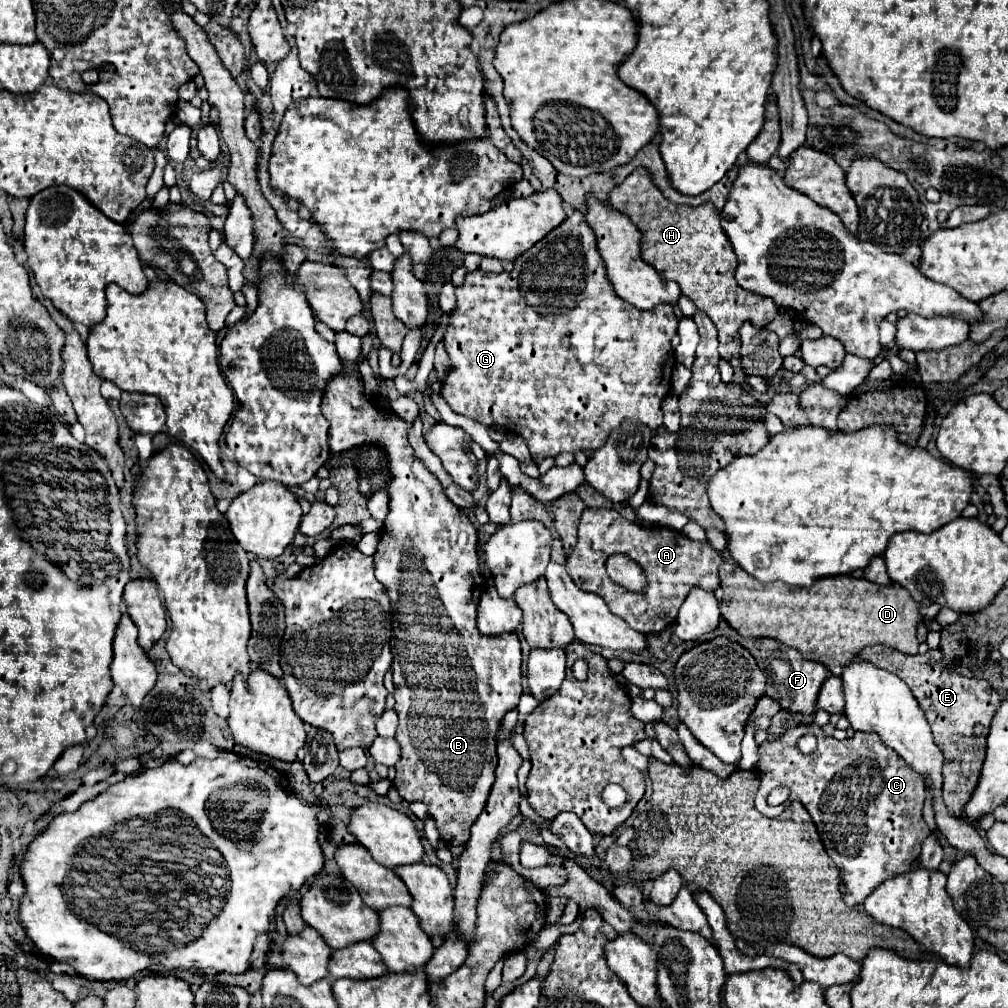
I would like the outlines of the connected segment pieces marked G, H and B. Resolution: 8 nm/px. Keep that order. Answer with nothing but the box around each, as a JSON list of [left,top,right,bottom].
[[442,211,678,455],[608,167,778,359],[320,365,522,847]]

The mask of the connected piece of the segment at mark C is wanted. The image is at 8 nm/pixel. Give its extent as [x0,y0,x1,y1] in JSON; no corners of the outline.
[754,723,930,909]

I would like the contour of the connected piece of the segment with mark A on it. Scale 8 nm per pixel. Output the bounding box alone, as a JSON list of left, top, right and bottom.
[566,509,724,635]

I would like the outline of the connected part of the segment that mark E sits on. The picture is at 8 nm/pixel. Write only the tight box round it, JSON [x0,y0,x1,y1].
[858,645,1000,817]

